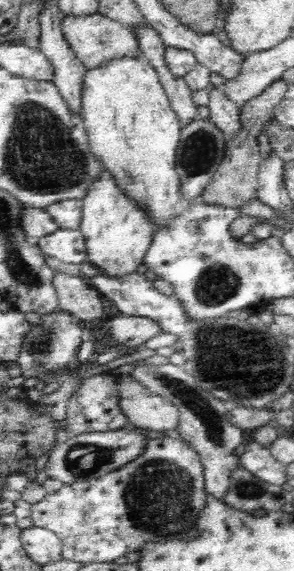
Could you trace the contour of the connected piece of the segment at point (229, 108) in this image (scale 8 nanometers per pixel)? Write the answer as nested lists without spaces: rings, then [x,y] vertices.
[[[222,86],[209,87],[209,111],[207,119],[225,136],[240,128],[240,107],[237,107],[224,92]]]

